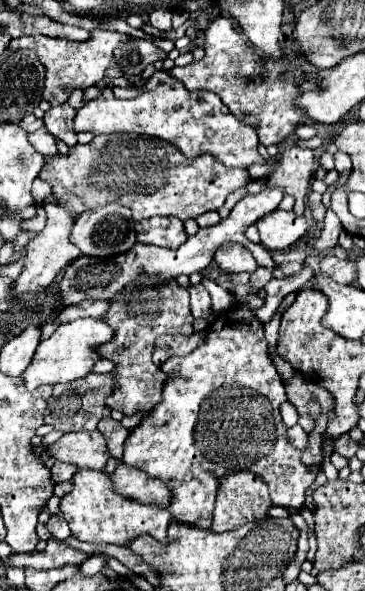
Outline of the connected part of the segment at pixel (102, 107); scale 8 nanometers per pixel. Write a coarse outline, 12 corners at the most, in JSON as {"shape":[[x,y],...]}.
{"shape":[[154,72],[144,92],[112,88],[76,112],[74,130],[134,132],[186,156],[250,168],[256,130],[216,94]]}

